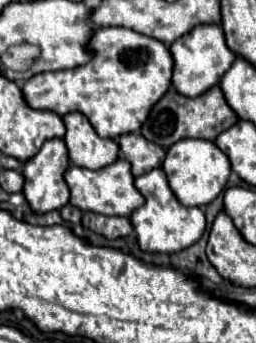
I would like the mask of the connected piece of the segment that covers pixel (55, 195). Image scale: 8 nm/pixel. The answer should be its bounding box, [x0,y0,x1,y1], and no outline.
[23,139,69,213]

